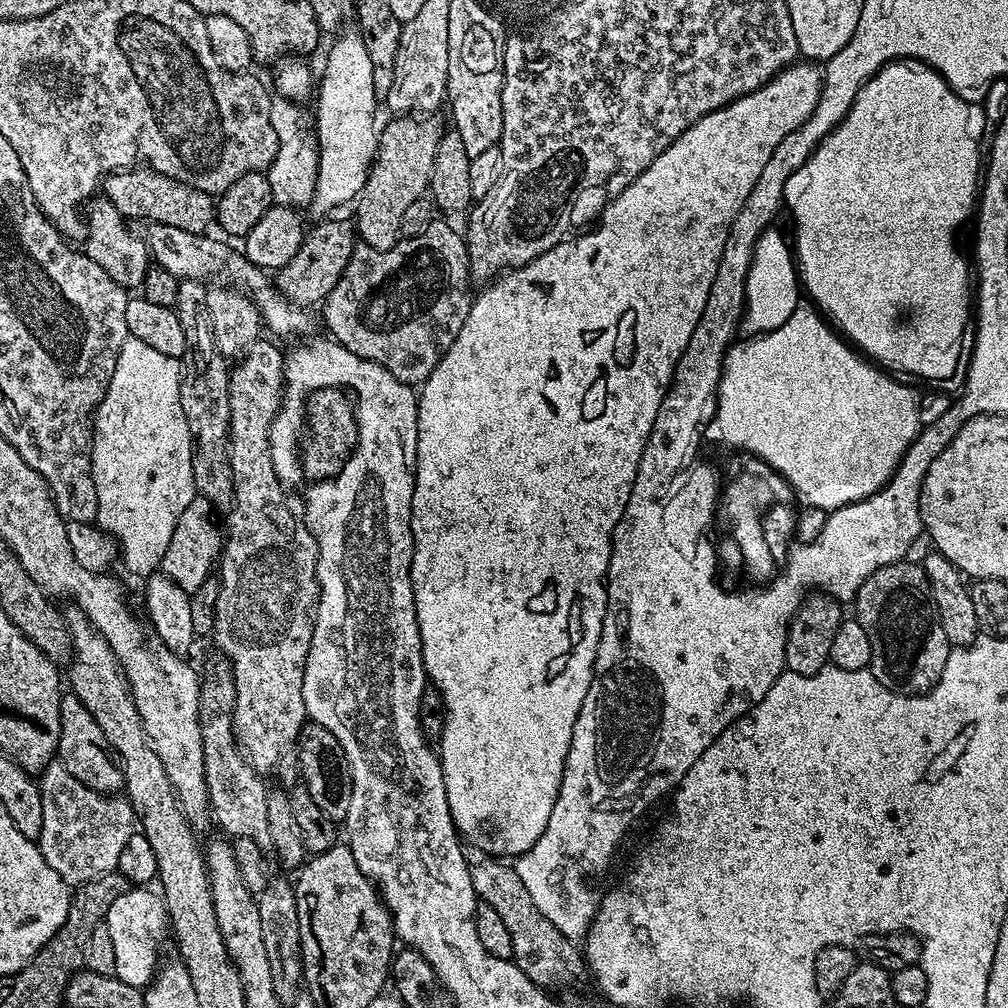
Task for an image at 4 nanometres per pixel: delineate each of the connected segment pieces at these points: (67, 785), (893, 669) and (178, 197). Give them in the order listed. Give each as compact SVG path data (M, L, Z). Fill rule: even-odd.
M53 758L44 767L38 783L42 794L40 853L52 869L58 870L65 884L79 886L107 872L117 871L122 849L138 824L138 817L127 799L82 786L82 782L62 766L59 758Z
M919 563L882 566L858 590L854 618L870 637L870 671L886 690L922 696L942 678L950 645L932 600L932 587Z
M147 166L135 170L121 170L104 177L102 181L103 195L129 221L151 222L176 226L178 230L188 230L201 234L209 231L214 224L214 200L206 192L191 188L188 184L179 184L177 180L166 178L152 171ZM137 171L137 172L136 172Z

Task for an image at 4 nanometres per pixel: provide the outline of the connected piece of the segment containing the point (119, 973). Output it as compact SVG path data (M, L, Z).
M144 886L129 887L126 894L114 898L103 922L110 930L114 945L115 976L141 990L152 983L161 963L160 947L164 944L164 935L167 937L170 932L168 909L164 907L163 899L148 891L152 890Z

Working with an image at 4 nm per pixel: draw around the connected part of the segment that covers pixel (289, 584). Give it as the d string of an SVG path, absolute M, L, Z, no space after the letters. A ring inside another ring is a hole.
M261 338L254 341L248 347L247 352L239 357L240 364L231 369L228 377L228 389L230 390L230 426L228 427L228 461L230 470L234 474L234 498L231 508L227 509L228 528L226 524L226 539L222 544L222 555L218 561L218 579L220 581L220 593L216 603L216 617L212 627L211 639L216 640L215 647L232 663L232 673L236 683L236 706L232 715L232 727L236 730L236 742L239 744L248 763L256 769L257 773L268 774L275 769L281 755L286 752L288 743L299 737L301 728L306 723L308 711L302 698L302 678L306 670L306 658L310 654L310 638L312 637L312 622L316 614L316 604L320 600L320 587L316 577L318 566L318 546L314 534L304 521L304 502L299 496L285 488L284 483L274 474L274 462L270 458L270 426L280 409L280 399L284 397L284 357L285 353L271 339Z

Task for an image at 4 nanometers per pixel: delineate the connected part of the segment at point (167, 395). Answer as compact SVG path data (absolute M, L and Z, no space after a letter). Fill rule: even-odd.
M127 339L122 350L116 359L114 374L108 383L106 394L102 402L96 408L96 414L92 422L92 477L94 486L98 490L98 510L96 511L95 523L103 528L118 545L119 555L122 557L122 564L129 568L139 578L147 578L160 567L160 560L166 554L166 546L170 546L170 537L174 535L174 526L178 526L178 518L182 518L182 510L190 506L190 502L198 495L196 483L192 477L192 435L190 426L186 426L186 414L182 414L182 402L180 401L180 374L182 364L175 356L167 356L146 342L138 342L134 339Z

